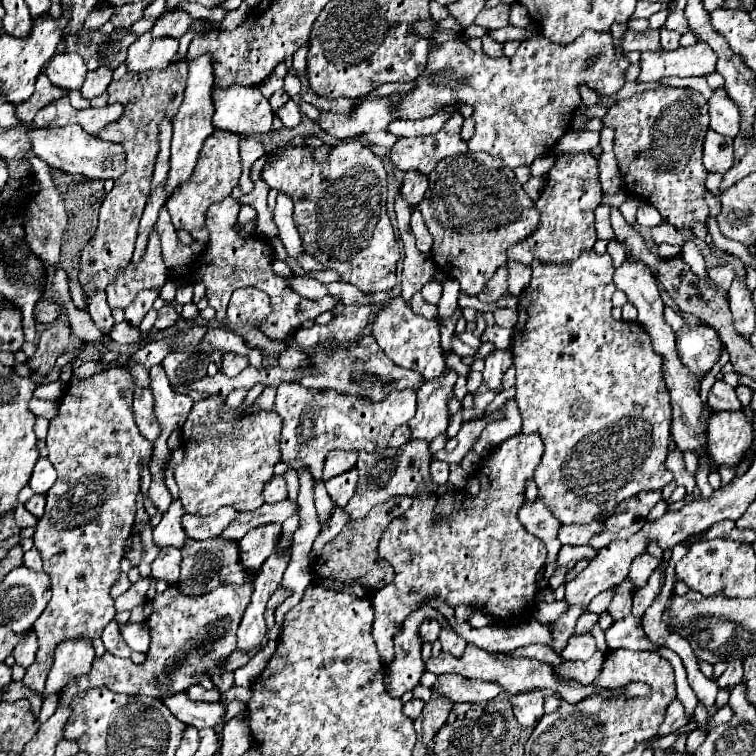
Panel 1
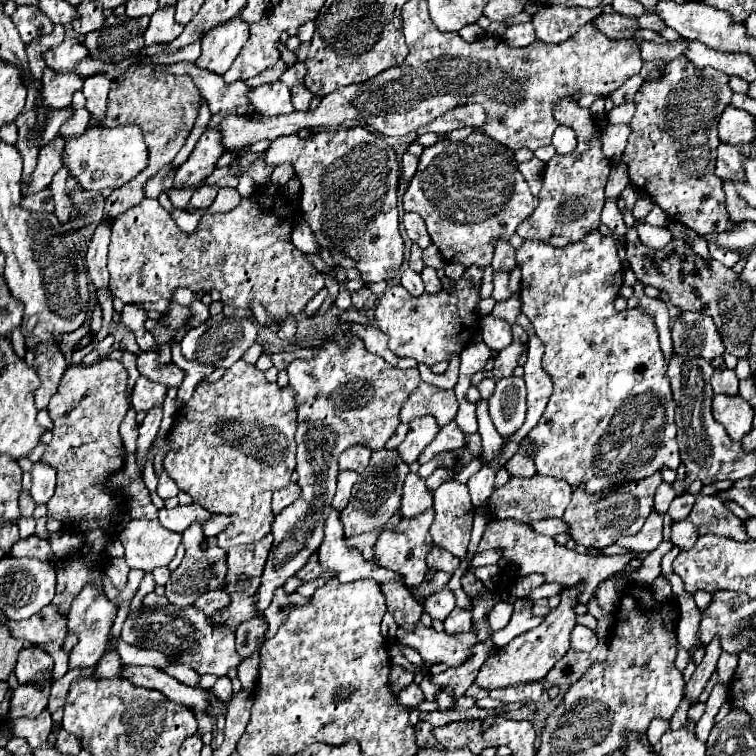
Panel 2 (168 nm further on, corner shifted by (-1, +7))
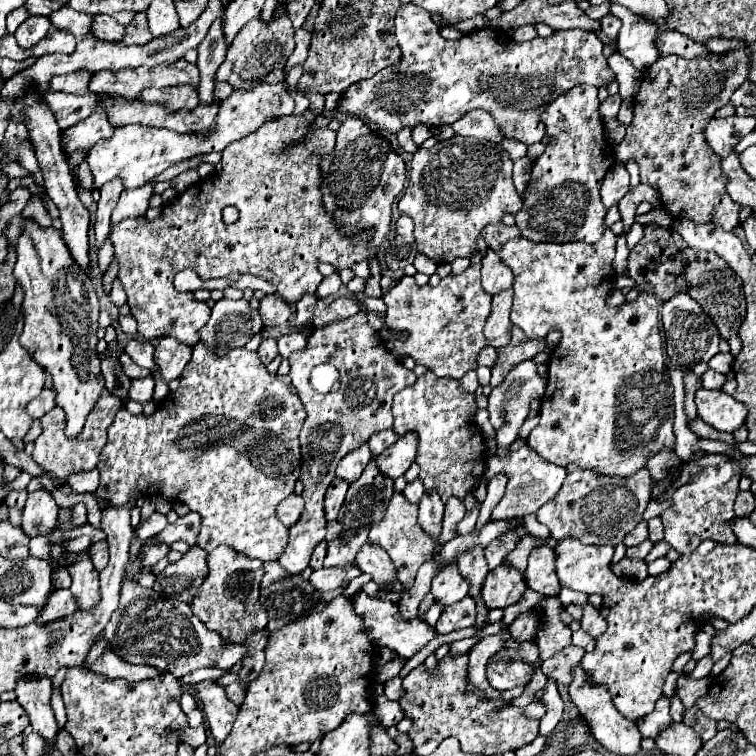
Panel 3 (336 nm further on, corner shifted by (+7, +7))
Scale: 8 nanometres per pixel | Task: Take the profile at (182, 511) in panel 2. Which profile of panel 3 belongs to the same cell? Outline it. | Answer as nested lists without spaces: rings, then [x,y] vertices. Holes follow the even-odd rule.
[[[153,512],[145,522],[141,522],[141,524],[137,526],[137,534],[139,534],[139,538],[141,538],[141,540],[147,540],[149,536],[159,534],[167,524],[169,524],[169,522],[167,522],[165,514]]]

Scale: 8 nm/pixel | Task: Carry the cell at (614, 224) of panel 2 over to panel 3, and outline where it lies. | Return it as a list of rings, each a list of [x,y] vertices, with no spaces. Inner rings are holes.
[[[615,162],[609,170],[609,174],[605,174],[605,180],[601,184],[601,202],[605,208],[611,208],[627,192],[629,192],[629,172],[625,166]]]

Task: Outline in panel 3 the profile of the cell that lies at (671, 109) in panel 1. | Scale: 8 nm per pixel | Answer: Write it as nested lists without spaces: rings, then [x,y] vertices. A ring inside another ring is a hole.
[[[743,48],[731,50],[725,56],[693,60],[665,56],[645,70],[647,78],[643,78],[641,88],[633,98],[633,122],[627,126],[625,138],[615,146],[615,158],[623,166],[627,160],[637,162],[641,170],[641,184],[649,184],[659,190],[661,206],[673,220],[685,218],[697,224],[717,224],[723,230],[733,230],[739,224],[741,206],[725,194],[725,178],[721,178],[721,168],[717,166],[719,158],[705,142],[705,128],[713,114],[729,102],[733,90],[745,82],[745,58],[749,58],[749,54],[745,54]]]

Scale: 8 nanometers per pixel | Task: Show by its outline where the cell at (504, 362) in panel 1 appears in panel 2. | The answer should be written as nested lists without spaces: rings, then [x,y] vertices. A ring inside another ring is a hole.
[[[487,316],[487,318],[483,320],[481,334],[483,334],[483,342],[485,342],[491,350],[495,350],[495,352],[503,350],[503,348],[509,346],[511,340],[513,340],[509,322],[503,320],[503,318],[495,318],[495,316]]]

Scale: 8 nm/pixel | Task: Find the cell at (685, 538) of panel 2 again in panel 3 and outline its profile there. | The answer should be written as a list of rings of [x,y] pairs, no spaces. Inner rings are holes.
[[[707,454],[705,462],[701,462],[705,468],[693,482],[677,488],[673,494],[673,506],[661,514],[663,528],[665,528],[665,542],[677,550],[679,554],[691,554],[699,542],[705,538],[711,538],[715,542],[735,544],[731,530],[733,514],[733,502],[739,492],[739,478],[741,470],[737,470],[737,462],[723,454]]]

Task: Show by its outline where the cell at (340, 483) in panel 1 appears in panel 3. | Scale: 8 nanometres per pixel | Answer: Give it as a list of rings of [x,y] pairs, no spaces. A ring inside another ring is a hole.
[[[333,478],[327,494],[325,494],[325,516],[327,520],[333,520],[337,518],[337,512],[345,500],[345,492],[347,492],[347,486],[341,478]]]

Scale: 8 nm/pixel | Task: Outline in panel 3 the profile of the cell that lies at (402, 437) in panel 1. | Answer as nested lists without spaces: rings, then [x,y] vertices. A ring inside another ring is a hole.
[[[385,430],[385,432],[377,432],[377,434],[373,434],[371,438],[369,438],[369,448],[371,448],[371,452],[373,452],[373,456],[379,456],[385,448],[389,448],[393,442],[397,442],[397,434],[393,432],[393,430]]]

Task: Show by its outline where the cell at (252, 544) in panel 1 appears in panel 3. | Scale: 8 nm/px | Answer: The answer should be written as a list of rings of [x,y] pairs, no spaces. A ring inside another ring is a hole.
[[[219,546],[209,552],[209,576],[201,590],[191,600],[193,614],[209,628],[217,630],[223,638],[241,644],[247,632],[267,626],[267,614],[259,604],[259,584],[263,578],[263,562],[235,552],[229,546]]]

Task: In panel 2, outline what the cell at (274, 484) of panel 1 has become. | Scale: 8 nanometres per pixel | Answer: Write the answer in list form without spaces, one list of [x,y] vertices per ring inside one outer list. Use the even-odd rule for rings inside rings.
[[[289,484],[287,488],[277,490],[277,492],[273,494],[273,512],[279,514],[283,508],[291,506],[299,496],[301,496],[301,488],[299,488],[297,484]]]

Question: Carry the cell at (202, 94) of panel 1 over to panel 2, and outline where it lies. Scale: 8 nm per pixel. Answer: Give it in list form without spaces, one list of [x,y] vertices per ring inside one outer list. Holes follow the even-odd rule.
[[[239,16],[221,26],[215,26],[201,40],[203,52],[197,60],[197,66],[211,70],[215,74],[225,74],[247,40],[249,40],[249,22],[241,20]]]

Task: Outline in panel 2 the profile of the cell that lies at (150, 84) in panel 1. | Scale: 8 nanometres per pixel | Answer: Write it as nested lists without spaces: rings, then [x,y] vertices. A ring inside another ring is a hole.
[[[151,64],[131,66],[121,78],[113,80],[111,92],[109,92],[105,126],[139,124],[145,132],[145,142],[149,146],[149,166],[137,178],[113,190],[113,194],[105,200],[105,216],[111,216],[115,220],[129,206],[137,206],[145,198],[143,184],[151,176],[155,176],[163,166],[173,162],[175,154],[181,150],[181,146],[185,144],[185,138],[189,136],[189,130],[195,124],[199,106],[201,106],[201,94],[197,88],[193,88],[191,78],[165,74],[161,66],[151,66]]]

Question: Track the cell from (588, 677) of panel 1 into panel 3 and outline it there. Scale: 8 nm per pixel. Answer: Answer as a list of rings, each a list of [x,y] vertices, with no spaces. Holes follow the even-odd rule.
[[[567,646],[565,650],[557,652],[555,656],[541,662],[541,670],[549,680],[555,680],[557,684],[569,686],[573,682],[573,668],[579,666],[585,650],[577,646]]]

